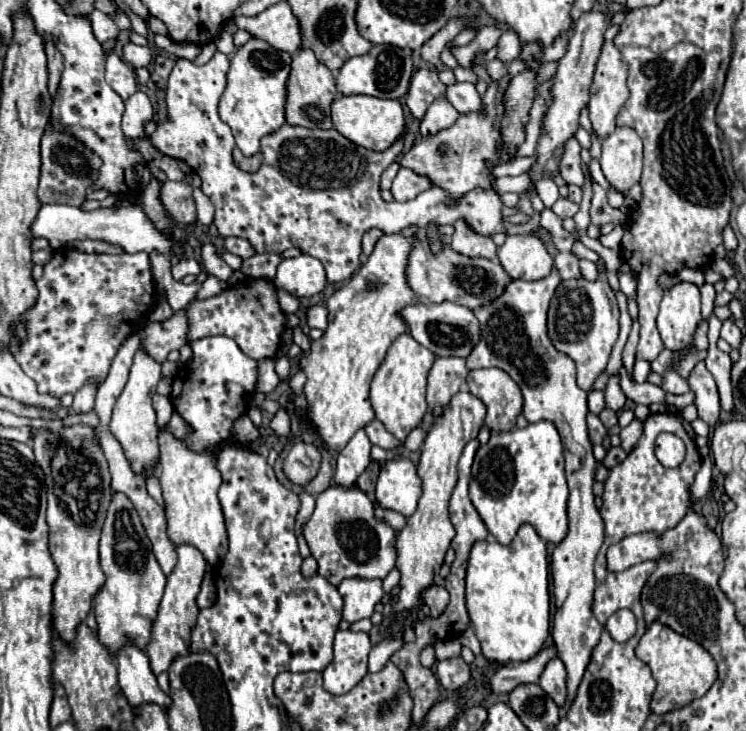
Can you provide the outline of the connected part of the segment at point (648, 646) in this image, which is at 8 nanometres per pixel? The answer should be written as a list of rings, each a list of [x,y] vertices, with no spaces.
[[[653,622],[643,638],[639,640],[635,654],[639,660],[643,660],[657,682],[655,694],[651,698],[651,712],[655,714],[667,714],[671,710],[679,710],[681,706],[701,698],[715,682],[717,678],[717,666],[697,642],[691,642],[689,638],[683,638],[681,634],[675,634],[671,628]]]

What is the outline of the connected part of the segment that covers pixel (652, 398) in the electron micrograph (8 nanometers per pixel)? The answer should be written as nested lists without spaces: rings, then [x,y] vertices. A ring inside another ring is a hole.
[[[624,366],[619,369],[619,377],[621,380],[621,388],[625,392],[627,398],[631,398],[635,404],[653,404],[653,402],[665,402],[665,392],[649,382],[643,384],[635,384],[629,380],[629,375]]]

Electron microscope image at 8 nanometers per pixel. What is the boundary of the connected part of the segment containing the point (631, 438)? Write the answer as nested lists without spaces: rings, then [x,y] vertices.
[[[633,420],[627,428],[621,430],[621,448],[625,452],[629,452],[633,444],[637,444],[637,440],[641,436],[641,430],[643,430],[643,424],[639,420]]]

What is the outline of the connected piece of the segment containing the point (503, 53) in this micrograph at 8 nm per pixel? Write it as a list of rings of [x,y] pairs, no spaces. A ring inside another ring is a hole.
[[[507,28],[507,30],[503,32],[503,36],[499,38],[499,42],[497,42],[497,48],[499,48],[497,58],[499,58],[501,62],[507,62],[507,64],[509,64],[509,62],[517,59],[519,50],[521,50],[521,42],[519,42],[519,36],[515,34],[515,30]]]

